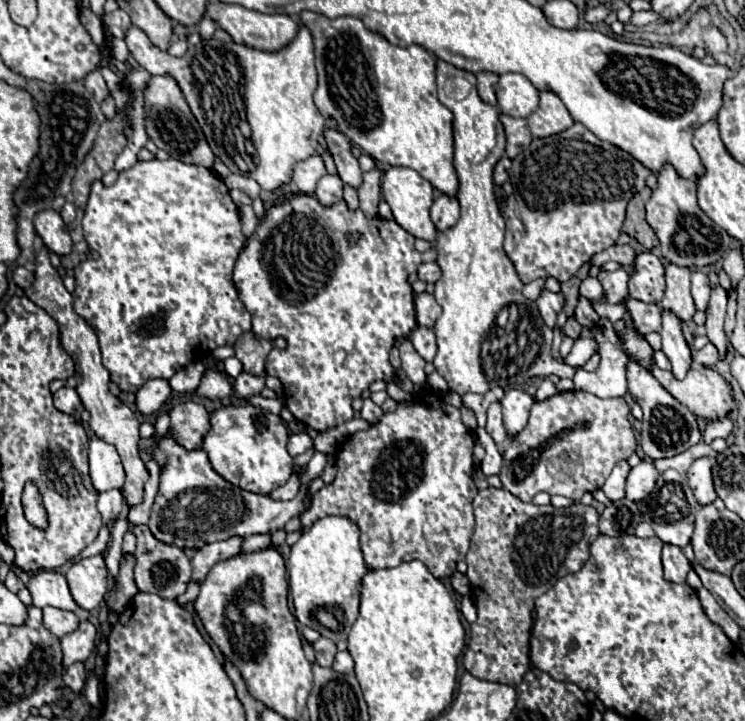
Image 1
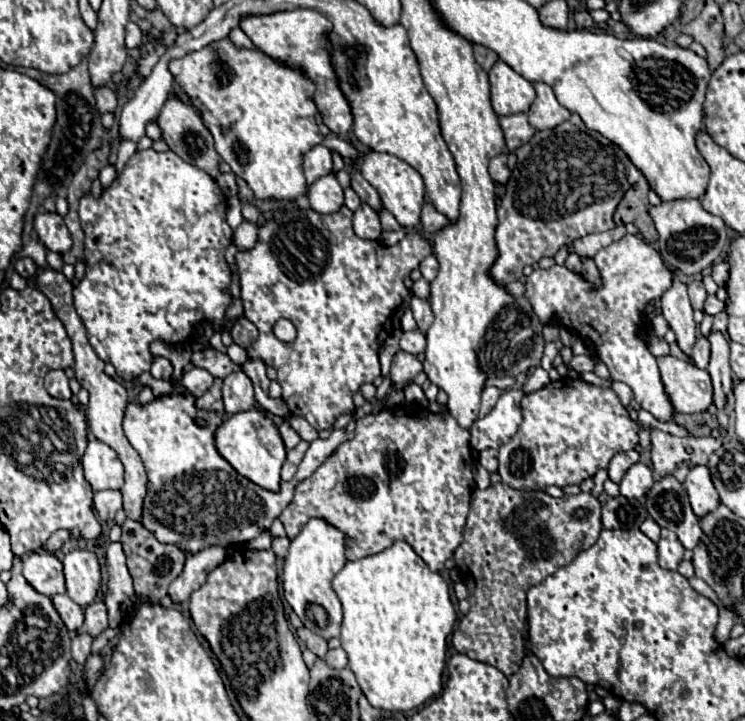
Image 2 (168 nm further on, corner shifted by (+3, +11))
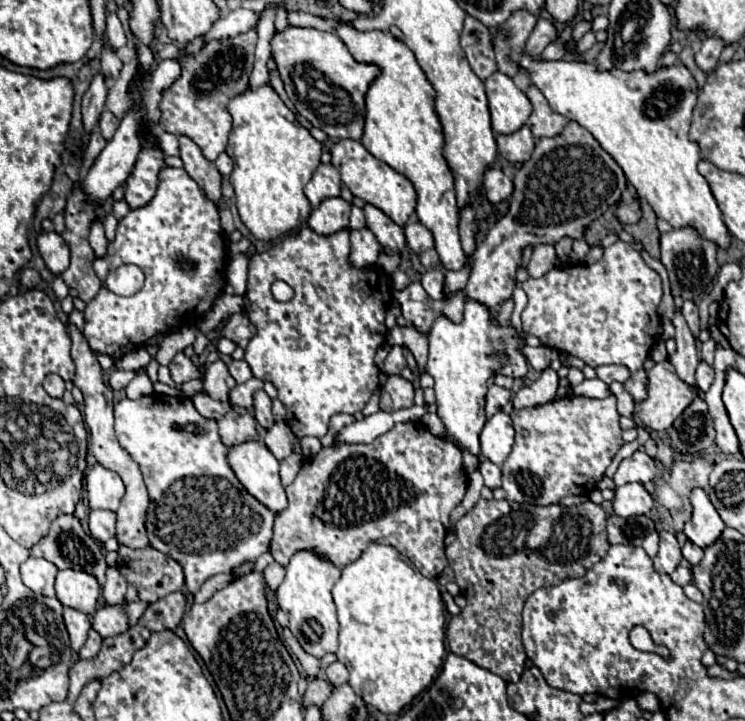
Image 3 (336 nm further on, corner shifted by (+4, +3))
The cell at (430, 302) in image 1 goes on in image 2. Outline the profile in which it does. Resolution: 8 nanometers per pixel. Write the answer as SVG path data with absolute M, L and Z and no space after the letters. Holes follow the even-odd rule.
M413 298L411 300L411 310L413 310L413 316L415 316L415 322L417 322L417 328L419 332L427 332L429 326L433 324L433 312L431 312L431 306L427 300L419 300L419 298Z

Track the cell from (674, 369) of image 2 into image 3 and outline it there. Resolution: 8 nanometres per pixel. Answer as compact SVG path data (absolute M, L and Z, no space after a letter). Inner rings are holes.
M664 360L658 362L654 368L648 370L648 378L650 378L650 388L648 388L648 398L642 404L636 404L636 416L642 420L642 424L648 430L666 430L670 428L670 424L674 424L674 420L696 400L702 398L698 386L690 386L684 380L678 378L674 366Z

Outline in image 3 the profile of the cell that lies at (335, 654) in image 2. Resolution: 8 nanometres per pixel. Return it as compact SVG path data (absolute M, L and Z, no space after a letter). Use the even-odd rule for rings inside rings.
M334 662L326 668L326 676L334 686L342 686L348 682L348 668L342 662Z

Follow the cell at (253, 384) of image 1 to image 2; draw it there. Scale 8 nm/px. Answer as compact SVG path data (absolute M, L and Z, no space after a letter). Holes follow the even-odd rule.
M233 372L223 380L223 402L227 414L245 412L247 408L255 406L253 384L243 372Z

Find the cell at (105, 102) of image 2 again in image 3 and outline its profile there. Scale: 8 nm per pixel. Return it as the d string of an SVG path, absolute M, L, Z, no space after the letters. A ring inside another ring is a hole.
M104 110L104 112L100 114L100 128L102 128L102 134L104 134L106 140L110 140L110 138L114 136L118 124L120 124L120 120L118 120L110 110Z

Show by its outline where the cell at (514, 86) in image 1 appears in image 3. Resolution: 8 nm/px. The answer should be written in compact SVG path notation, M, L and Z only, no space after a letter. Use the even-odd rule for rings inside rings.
M494 72L484 80L484 84L494 132L510 134L522 128L532 112L528 96L520 88L516 88L512 78L502 72Z

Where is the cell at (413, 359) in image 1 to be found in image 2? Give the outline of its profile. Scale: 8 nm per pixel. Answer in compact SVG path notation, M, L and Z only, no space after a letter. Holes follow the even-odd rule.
M399 350L397 356L393 358L391 372L389 372L391 386L397 388L397 390L405 390L421 370L423 370L423 364L413 354Z

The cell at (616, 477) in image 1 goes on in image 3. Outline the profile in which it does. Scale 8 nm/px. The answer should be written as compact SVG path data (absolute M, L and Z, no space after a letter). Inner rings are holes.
M634 452L630 458L622 460L618 472L614 474L614 484L624 486L628 482L650 482L656 476L656 464L646 452Z

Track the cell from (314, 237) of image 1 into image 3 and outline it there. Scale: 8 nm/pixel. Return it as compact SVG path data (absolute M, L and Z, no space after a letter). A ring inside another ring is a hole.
M304 226L286 234L276 246L256 252L250 258L244 314L256 326L256 336L250 338L244 360L256 378L268 380L276 386L278 400L288 410L286 424L298 438L322 438L328 432L328 422L334 414L360 412L370 400L374 388L378 388L378 368L374 364L374 354L386 342L388 330L384 318L392 302L394 288L390 286L390 276L382 274L378 268L354 268L350 264L348 236L348 228L330 236L320 236L312 228ZM276 280L284 280L294 288L292 300L274 300L270 286Z

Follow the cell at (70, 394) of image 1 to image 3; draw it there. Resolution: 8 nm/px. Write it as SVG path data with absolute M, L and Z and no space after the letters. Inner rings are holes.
M48 374L44 380L44 390L52 398L62 398L64 396L64 380L58 374Z

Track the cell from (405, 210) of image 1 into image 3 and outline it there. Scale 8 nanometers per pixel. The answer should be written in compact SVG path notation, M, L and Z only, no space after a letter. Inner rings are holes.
M340 140L332 148L332 164L338 168L342 182L350 188L350 192L358 198L362 198L368 204L374 204L380 208L388 218L392 218L398 226L404 226L408 218L416 210L416 190L414 184L394 168L390 168L386 162L374 158L360 142L356 140Z

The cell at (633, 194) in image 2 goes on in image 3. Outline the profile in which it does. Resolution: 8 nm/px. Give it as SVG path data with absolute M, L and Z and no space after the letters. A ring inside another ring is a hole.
M638 198L638 202L642 208L642 216L636 224L624 224L624 230L632 234L636 240L640 240L652 258L658 258L660 256L660 244L658 244L660 232L656 228L656 214L644 198Z

